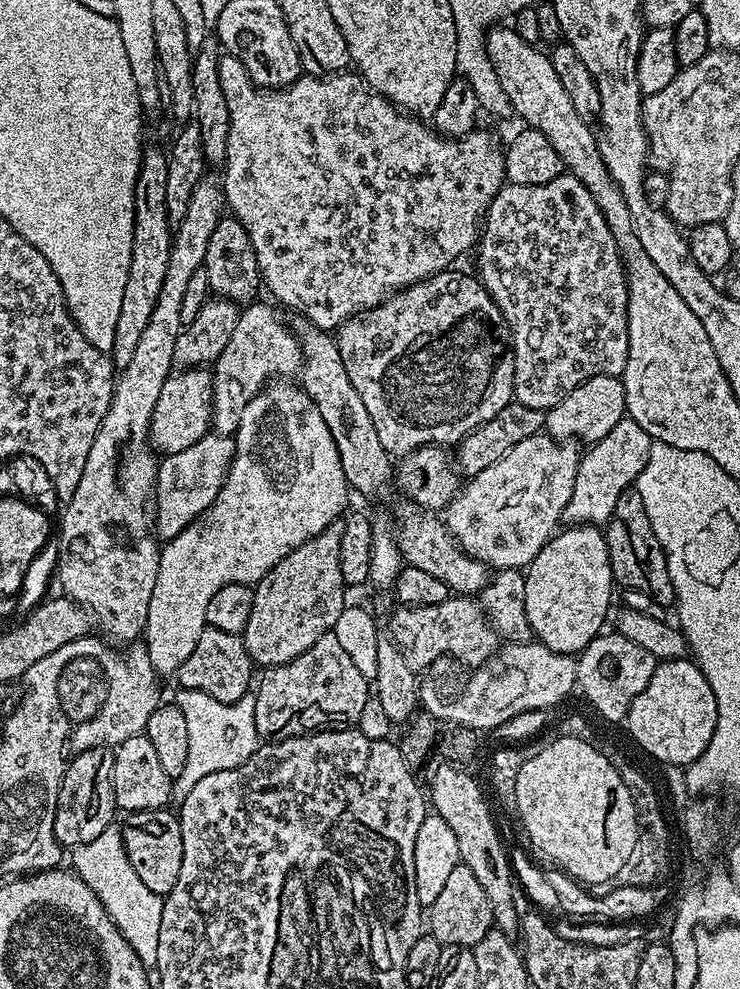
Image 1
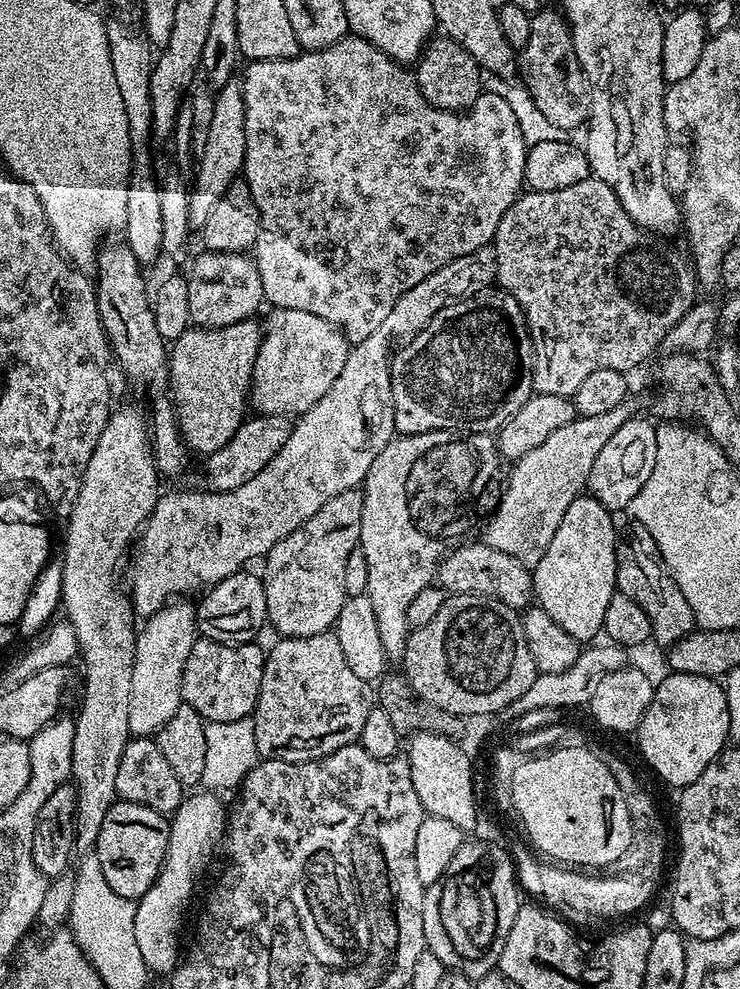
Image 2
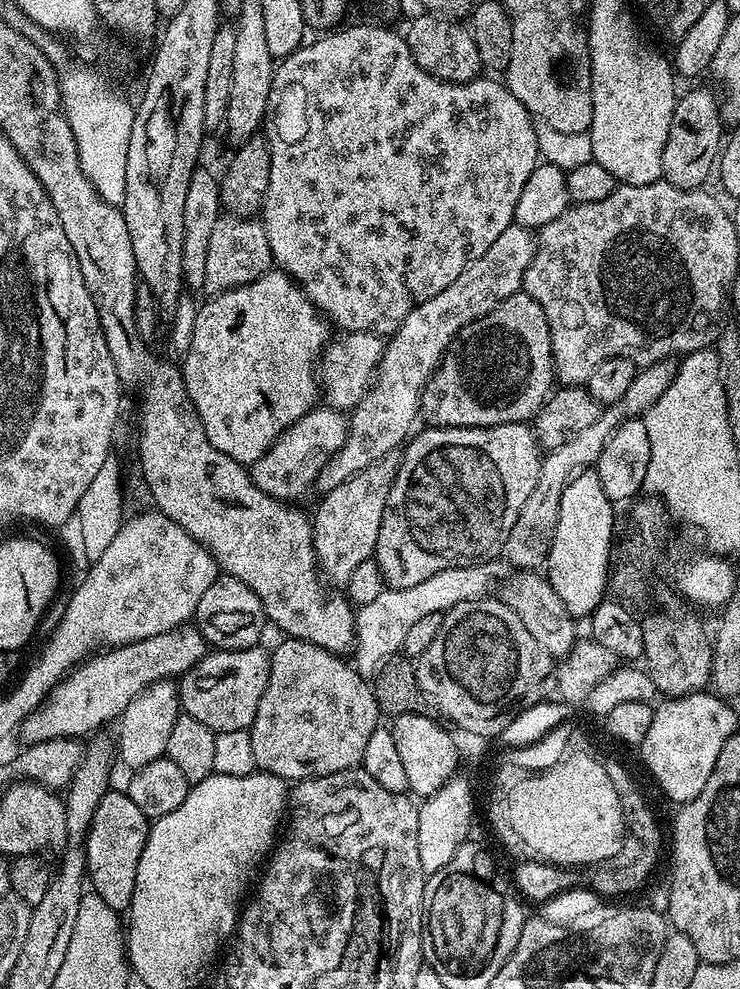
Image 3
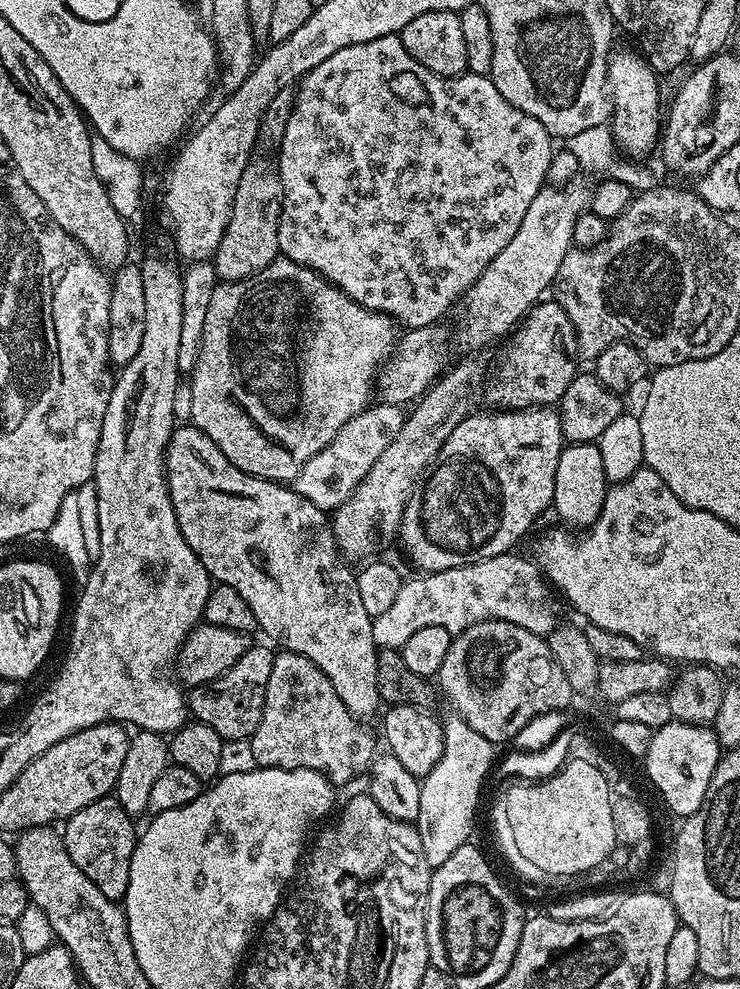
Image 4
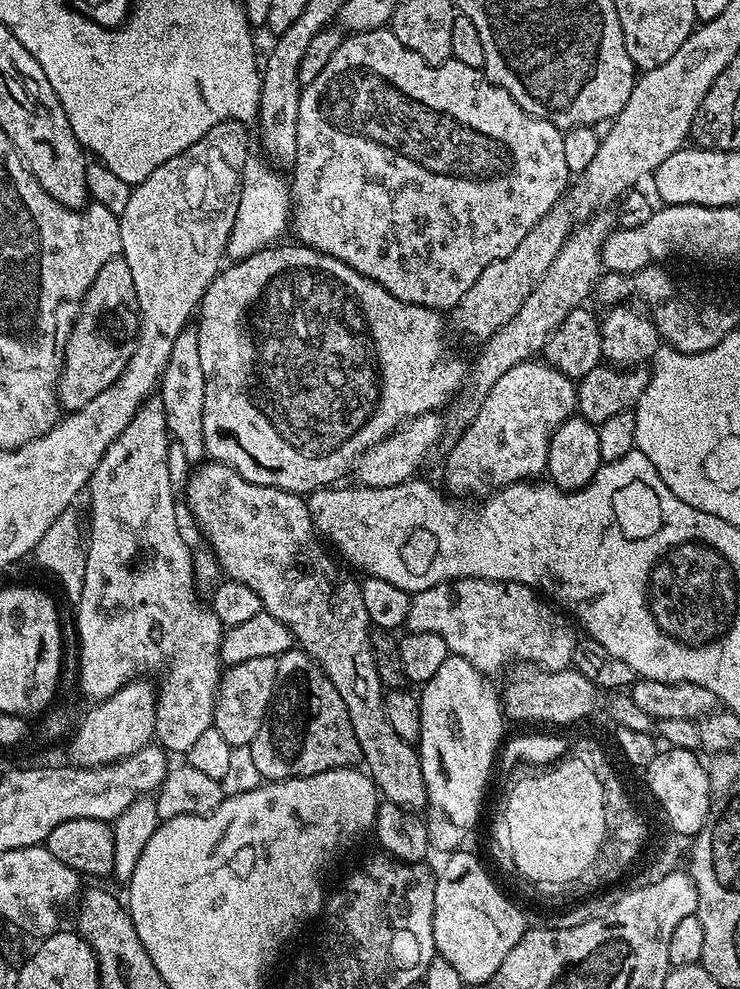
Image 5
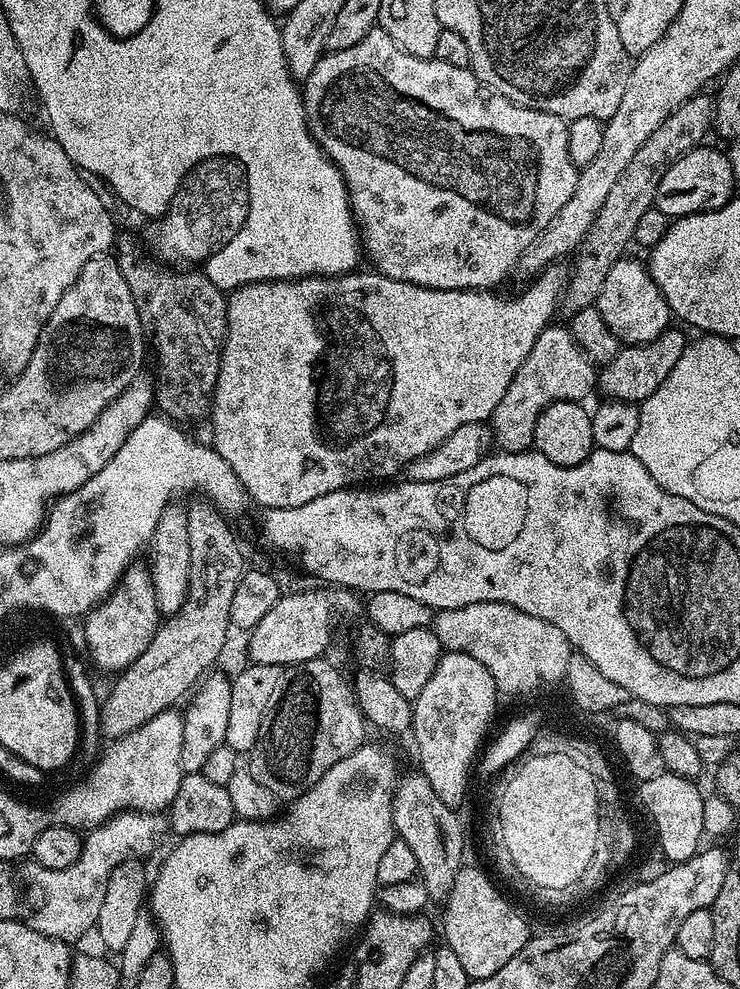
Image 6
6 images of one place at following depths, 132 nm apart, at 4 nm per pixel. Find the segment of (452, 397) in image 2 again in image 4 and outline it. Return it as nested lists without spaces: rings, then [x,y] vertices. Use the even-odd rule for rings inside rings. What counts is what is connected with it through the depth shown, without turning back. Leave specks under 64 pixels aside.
[[[552,298],[533,304],[508,342],[496,360],[496,373],[488,388],[489,398],[496,403],[493,405],[500,410],[515,410],[559,402],[578,371],[576,331],[566,310]]]

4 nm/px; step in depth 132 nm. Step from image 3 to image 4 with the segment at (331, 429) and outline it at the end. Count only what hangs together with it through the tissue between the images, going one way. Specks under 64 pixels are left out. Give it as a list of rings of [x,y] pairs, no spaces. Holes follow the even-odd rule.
[[[380,402],[377,408],[369,406],[358,415],[350,417],[332,441],[318,450],[318,454],[314,454],[314,458],[310,458],[306,466],[302,466],[294,481],[296,492],[319,508],[340,508],[342,502],[350,498],[352,491],[360,485],[362,478],[370,474],[370,466],[374,466],[374,462],[382,458],[382,452],[394,442],[405,419],[406,412],[401,405],[387,402]]]

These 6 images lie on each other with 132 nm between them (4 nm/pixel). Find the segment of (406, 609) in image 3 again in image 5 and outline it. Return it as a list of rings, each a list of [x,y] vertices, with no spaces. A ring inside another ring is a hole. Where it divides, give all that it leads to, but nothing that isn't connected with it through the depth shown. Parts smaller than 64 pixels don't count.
[[[469,576],[460,580],[447,580],[445,584],[430,586],[430,590],[422,590],[412,596],[406,628],[408,632],[438,634],[438,638],[446,642],[451,655],[466,658],[466,662],[485,674],[502,671],[511,660],[529,660],[530,663],[537,664],[537,669],[557,672],[571,665],[578,632],[571,619],[564,620],[563,611],[555,612],[546,601],[540,600],[540,596],[539,591],[518,582],[479,580]]]

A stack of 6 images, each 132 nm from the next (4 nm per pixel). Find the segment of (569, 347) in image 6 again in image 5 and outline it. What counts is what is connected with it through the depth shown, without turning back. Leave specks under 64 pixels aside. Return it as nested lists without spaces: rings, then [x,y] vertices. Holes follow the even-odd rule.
[[[533,358],[506,370],[506,374],[494,382],[490,394],[486,394],[482,410],[478,410],[474,422],[470,422],[461,436],[455,437],[453,444],[456,445],[449,450],[448,461],[444,464],[443,487],[456,498],[472,495],[484,498],[511,484],[543,477],[548,466],[552,431],[575,412],[576,384],[557,368],[551,368],[543,359]]]

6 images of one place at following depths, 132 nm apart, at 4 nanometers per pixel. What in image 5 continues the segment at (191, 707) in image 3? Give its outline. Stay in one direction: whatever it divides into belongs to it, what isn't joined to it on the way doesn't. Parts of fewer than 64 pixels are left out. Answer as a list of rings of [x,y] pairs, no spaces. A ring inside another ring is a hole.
[[[276,657],[249,658],[247,662],[238,662],[223,669],[220,685],[216,688],[216,701],[212,714],[212,727],[230,742],[232,748],[247,748],[254,734],[262,726],[264,716],[274,694],[274,682],[278,678]]]

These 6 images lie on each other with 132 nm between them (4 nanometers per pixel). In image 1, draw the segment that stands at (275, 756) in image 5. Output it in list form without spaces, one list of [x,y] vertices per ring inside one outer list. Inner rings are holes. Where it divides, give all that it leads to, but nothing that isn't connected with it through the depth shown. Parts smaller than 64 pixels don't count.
[[[332,631],[322,634],[298,658],[263,669],[262,675],[254,688],[254,726],[257,737],[268,742],[359,725],[362,709],[370,699],[370,682],[354,666]]]

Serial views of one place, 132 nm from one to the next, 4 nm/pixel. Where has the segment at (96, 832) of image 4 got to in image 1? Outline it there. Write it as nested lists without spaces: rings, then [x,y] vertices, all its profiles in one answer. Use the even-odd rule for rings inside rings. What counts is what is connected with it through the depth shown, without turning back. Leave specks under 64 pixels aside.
[[[157,810],[154,812],[134,812],[122,824],[124,849],[126,858],[130,858],[130,866],[134,866],[134,874],[142,878],[146,890],[165,897],[170,890],[174,890],[174,882],[178,882],[178,870],[182,870],[182,830],[180,817],[172,810]]]

